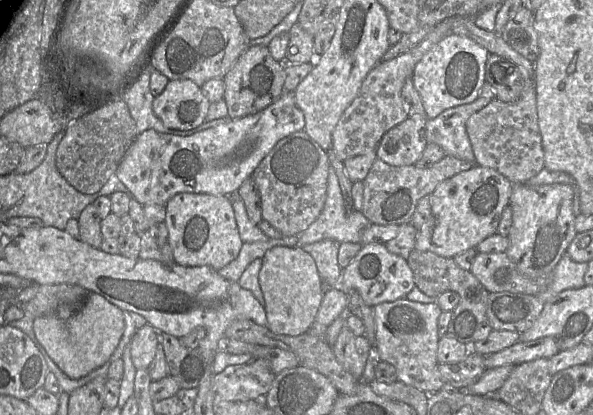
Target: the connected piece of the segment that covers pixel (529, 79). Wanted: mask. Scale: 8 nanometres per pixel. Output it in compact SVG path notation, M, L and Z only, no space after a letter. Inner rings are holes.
M452 16L451 28L452 32L461 36L466 36L480 46L487 49L490 53L503 56L513 61L522 71L524 78L524 87L519 98L513 102L502 102L497 98L492 99L481 110L472 114L466 122L466 131L471 142L471 146L475 155L475 164L483 167L492 168L504 177L514 183L527 183L528 180L538 175L544 167L544 152L542 147L542 137L538 125L537 114L537 97L534 80L534 62L526 59L514 49L512 49L499 34L484 30L474 23L474 16Z

